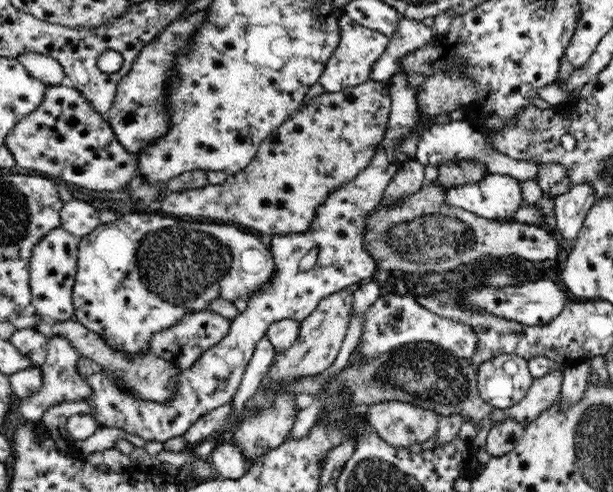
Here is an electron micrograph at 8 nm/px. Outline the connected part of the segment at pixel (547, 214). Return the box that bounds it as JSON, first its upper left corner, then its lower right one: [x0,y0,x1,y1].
[505,192,555,231]

